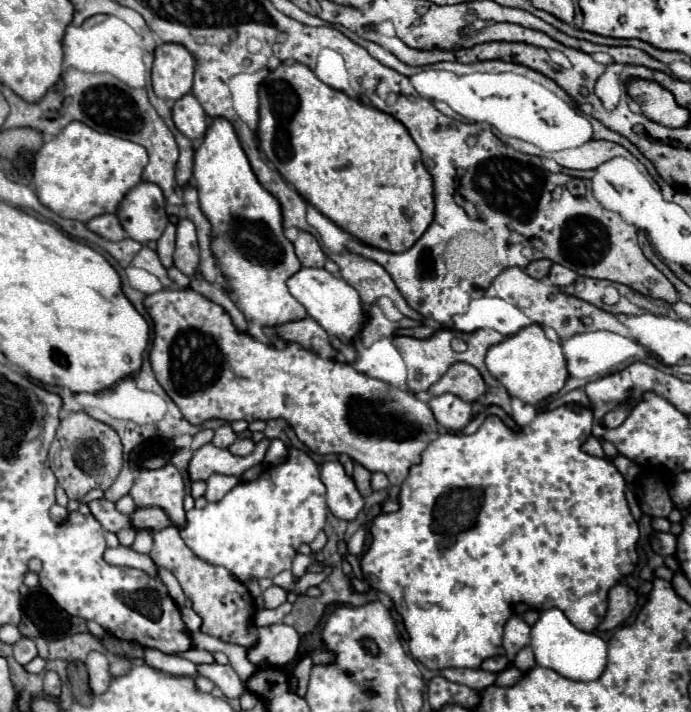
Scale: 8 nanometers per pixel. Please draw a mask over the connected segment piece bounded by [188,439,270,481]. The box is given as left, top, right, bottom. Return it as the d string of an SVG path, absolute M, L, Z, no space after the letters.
M262 439L256 445L254 453L250 453L248 457L236 457L228 449L220 449L216 445L208 443L194 453L190 467L188 467L188 477L190 477L190 481L208 481L208 477L214 473L240 477L246 469L262 463L268 445L270 445L270 441Z

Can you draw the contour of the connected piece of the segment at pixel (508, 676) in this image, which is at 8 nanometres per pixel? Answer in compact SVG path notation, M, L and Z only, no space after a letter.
M510 665L508 669L504 669L500 675L498 675L498 685L500 687L510 687L510 685L514 685L518 679L520 679L520 671L514 667L514 665Z

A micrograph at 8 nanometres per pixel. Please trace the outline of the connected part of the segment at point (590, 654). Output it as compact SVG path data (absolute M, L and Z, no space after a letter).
M548 609L540 615L530 631L530 647L534 649L536 663L540 667L554 669L556 673L572 681L594 681L606 667L606 643L594 633L576 629L560 609Z

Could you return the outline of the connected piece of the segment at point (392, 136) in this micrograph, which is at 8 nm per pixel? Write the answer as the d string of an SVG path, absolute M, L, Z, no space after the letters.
M280 63L260 87L260 149L276 171L330 221L340 225L362 243L390 251L408 251L434 221L432 177L422 165L420 149L408 131L392 115L362 105L342 91L324 85L302 63Z

